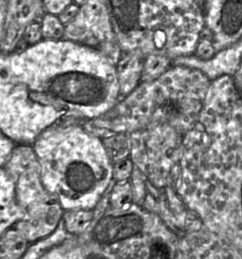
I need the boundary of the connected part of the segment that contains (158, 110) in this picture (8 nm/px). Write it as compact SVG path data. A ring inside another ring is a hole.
M171 66L157 79L140 82L125 98L98 117L85 120L81 125L89 134L100 139L117 133L131 132L167 123L184 135L196 122L203 106L211 80L200 70L184 66Z

